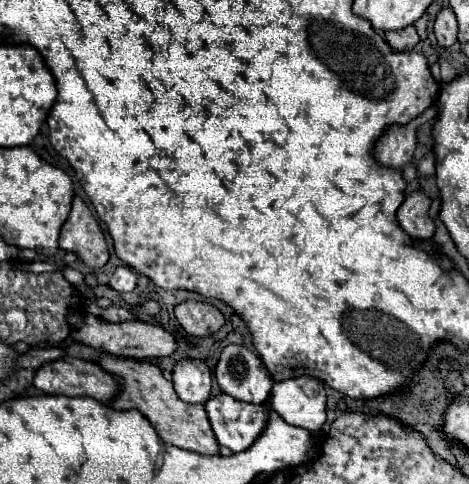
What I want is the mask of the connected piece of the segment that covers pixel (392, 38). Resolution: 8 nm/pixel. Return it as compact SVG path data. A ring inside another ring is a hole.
M406 26L406 28L402 28L402 30L386 32L384 38L386 38L386 42L388 42L394 50L398 50L398 52L412 50L412 48L418 44L418 40L420 40L414 26Z

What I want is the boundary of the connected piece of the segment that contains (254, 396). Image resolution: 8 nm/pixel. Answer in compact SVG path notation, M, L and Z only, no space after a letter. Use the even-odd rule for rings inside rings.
M226 346L214 374L220 390L236 400L264 404L270 398L274 382L268 376L262 360L244 346Z

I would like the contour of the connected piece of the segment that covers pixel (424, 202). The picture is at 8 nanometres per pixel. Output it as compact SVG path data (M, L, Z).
M412 192L398 208L398 222L412 238L430 238L434 222L428 216L430 198L424 192Z

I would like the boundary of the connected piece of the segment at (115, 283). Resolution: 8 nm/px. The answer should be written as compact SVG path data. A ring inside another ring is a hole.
M126 266L116 268L116 272L110 278L108 286L116 292L132 292L136 288L136 274L132 274L130 268L126 268Z

